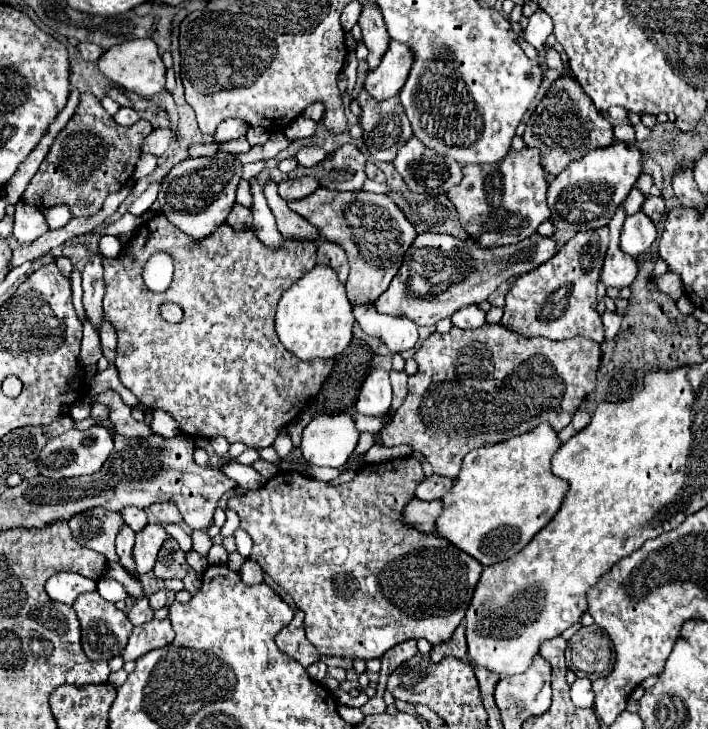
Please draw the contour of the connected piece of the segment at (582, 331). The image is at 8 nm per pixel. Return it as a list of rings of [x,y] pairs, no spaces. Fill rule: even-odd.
[[[607,226],[591,232],[577,232],[551,260],[515,280],[505,298],[507,304],[501,324],[523,336],[545,336],[551,340],[585,336],[601,344],[605,340],[605,334],[601,316],[595,310],[595,288],[607,244]]]

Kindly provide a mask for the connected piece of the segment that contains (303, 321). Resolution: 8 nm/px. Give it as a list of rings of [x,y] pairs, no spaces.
[[[319,264],[281,296],[275,314],[275,332],[281,344],[301,360],[333,358],[341,354],[353,338],[353,324],[355,318],[345,284],[339,282],[335,270]]]

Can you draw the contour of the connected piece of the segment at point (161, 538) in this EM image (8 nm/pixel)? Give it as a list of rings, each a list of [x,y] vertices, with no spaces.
[[[149,524],[135,536],[133,546],[133,562],[135,562],[135,576],[141,578],[143,574],[153,570],[155,558],[163,542],[167,540],[167,532],[161,524]]]

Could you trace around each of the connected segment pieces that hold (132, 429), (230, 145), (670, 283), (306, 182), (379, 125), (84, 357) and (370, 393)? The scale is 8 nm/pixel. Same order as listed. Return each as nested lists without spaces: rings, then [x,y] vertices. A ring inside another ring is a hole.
[[[113,390],[103,392],[103,394],[97,396],[97,400],[109,408],[109,422],[113,424],[115,434],[141,436],[141,438],[151,434],[151,428],[147,424],[141,424],[141,422],[133,420],[131,408],[121,400],[121,396],[117,392],[113,392]]]
[[[239,138],[239,140],[231,140],[231,142],[220,143],[220,149],[230,154],[245,153],[249,151],[251,146],[247,142],[247,138]]]
[[[665,272],[663,276],[659,276],[657,278],[657,288],[659,288],[659,292],[671,296],[673,300],[679,300],[683,296],[681,278],[675,272]]]
[[[303,176],[295,180],[283,180],[279,182],[279,194],[291,202],[291,200],[301,200],[309,194],[313,194],[319,188],[319,182],[313,176]]]
[[[361,90],[357,96],[357,102],[361,106],[361,116],[359,116],[357,124],[363,128],[363,140],[365,140],[365,146],[371,154],[371,158],[379,160],[379,162],[393,162],[397,152],[401,150],[401,146],[413,136],[409,120],[405,116],[405,110],[403,110],[399,98],[395,96],[387,102],[375,102],[365,90]]]
[[[85,320],[83,324],[83,344],[81,344],[81,364],[83,366],[91,366],[97,364],[97,360],[101,358],[101,342],[99,342],[99,334],[95,332],[95,328],[89,324],[89,320]]]
[[[371,370],[361,386],[355,410],[365,416],[387,416],[391,410],[391,380],[385,370]]]

